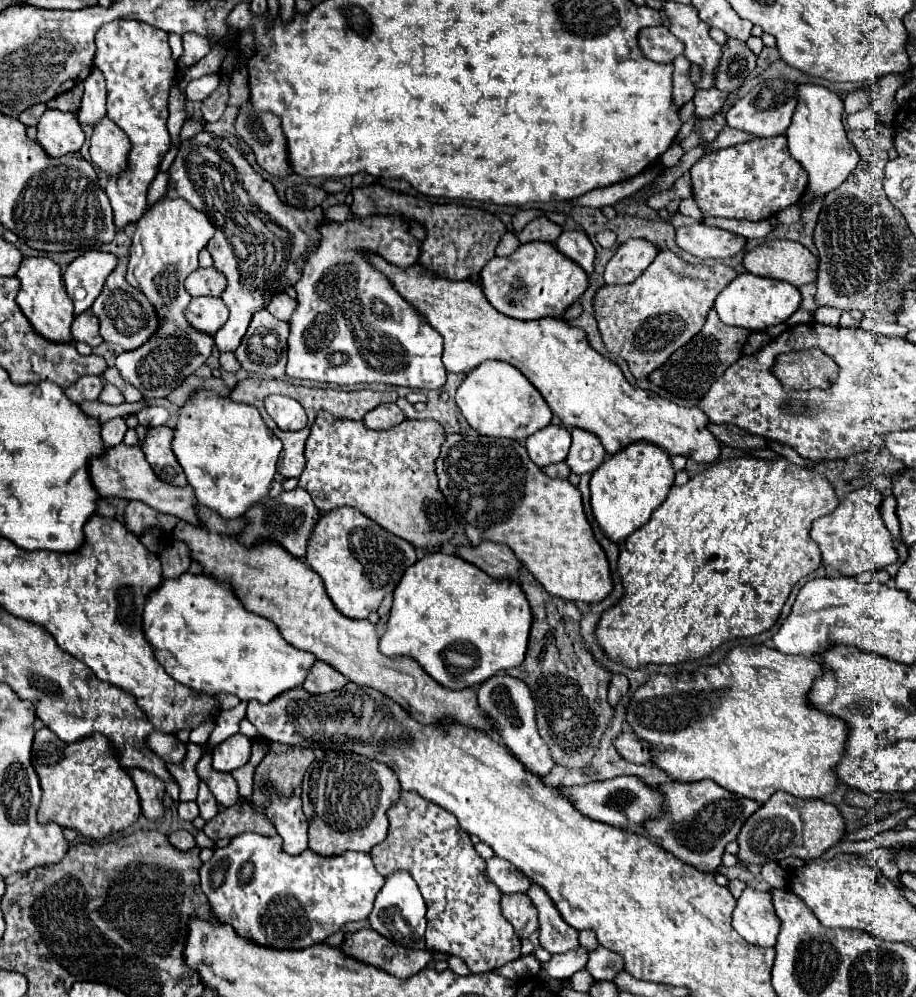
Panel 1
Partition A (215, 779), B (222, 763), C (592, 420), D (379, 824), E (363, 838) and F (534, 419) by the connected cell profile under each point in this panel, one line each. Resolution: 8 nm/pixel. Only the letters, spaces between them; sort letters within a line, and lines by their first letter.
A
B
C
D E
F

